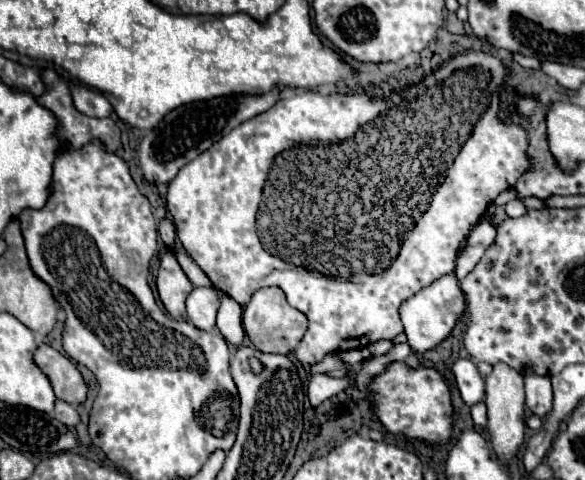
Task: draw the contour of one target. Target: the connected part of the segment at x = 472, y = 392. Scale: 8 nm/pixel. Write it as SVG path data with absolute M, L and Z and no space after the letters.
M464 358L456 360L452 372L456 376L456 384L462 394L462 400L468 406L474 406L484 400L484 378L480 376L480 372L472 360L464 360Z

